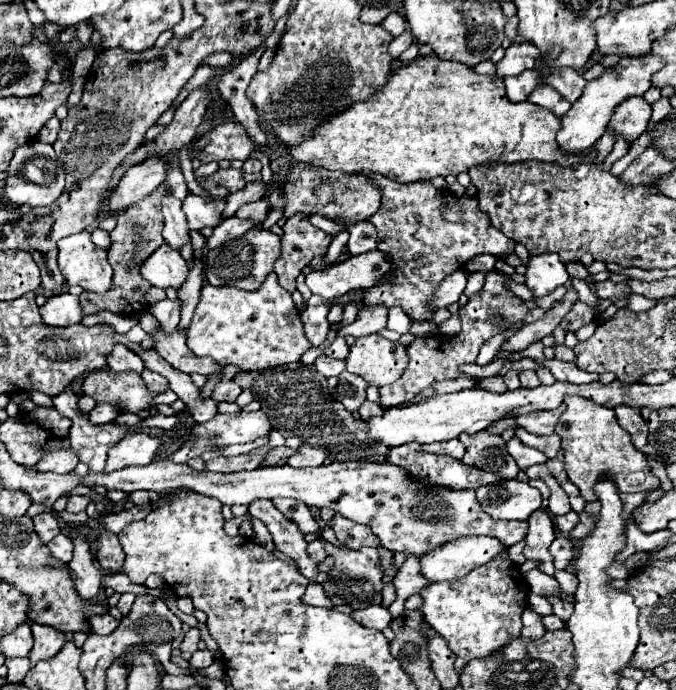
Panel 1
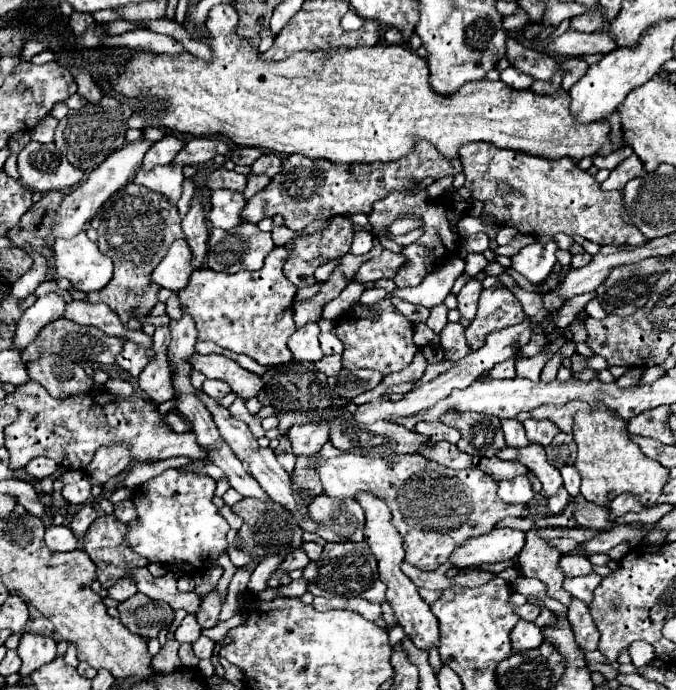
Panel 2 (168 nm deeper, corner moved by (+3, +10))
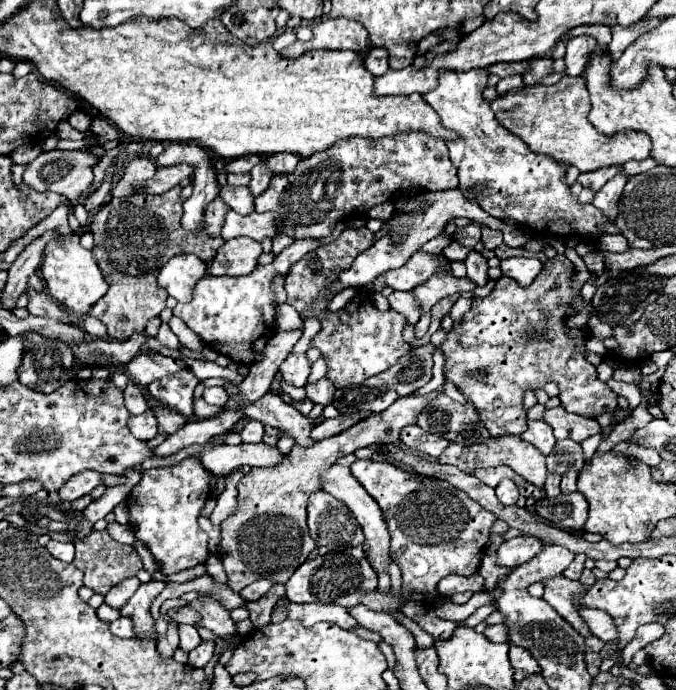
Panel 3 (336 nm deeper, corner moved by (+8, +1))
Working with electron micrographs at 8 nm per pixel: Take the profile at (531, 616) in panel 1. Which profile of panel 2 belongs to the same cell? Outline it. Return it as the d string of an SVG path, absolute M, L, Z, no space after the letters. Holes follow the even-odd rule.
M519 620L517 626L511 630L511 642L513 642L513 650L537 648L537 646L543 642L541 628L535 626L533 622Z

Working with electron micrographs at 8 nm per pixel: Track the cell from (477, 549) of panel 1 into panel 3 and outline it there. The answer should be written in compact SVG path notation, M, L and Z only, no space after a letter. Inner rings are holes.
M520 535L514 537L506 543L502 543L498 547L498 565L506 565L506 567L518 567L526 561L530 561L532 557L536 557L540 551L544 551L546 541L534 537L534 535Z

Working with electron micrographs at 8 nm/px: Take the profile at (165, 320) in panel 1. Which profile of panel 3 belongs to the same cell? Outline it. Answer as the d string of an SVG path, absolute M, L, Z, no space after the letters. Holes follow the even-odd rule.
M148 409L146 413L142 413L138 416L131 415L128 419L128 429L132 435L136 435L136 439L140 441L150 441L156 437L156 417L152 413L152 409Z

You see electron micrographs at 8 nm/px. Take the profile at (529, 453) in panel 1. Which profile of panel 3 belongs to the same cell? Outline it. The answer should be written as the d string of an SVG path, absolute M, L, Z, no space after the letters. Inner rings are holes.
M556 255L544 263L542 273L530 287L520 287L516 281L502 275L490 295L472 301L472 309L464 315L462 323L454 327L440 345L440 351L446 359L444 377L452 381L466 401L476 407L480 421L492 437L520 435L528 421L522 405L524 393L542 389L548 381L558 383L561 405L569 413L598 417L618 409L618 395L598 379L596 367L586 359L586 341L590 339L588 321L594 309L582 299L580 293L572 289L574 273L574 265L564 255Z

